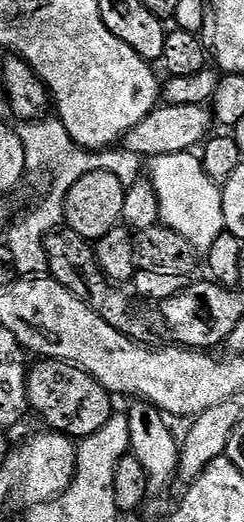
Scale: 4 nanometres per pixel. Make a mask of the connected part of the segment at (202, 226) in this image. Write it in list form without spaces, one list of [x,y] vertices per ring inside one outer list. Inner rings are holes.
[[[188,151],[177,155],[157,155],[150,158],[149,169],[150,165],[149,180],[157,191],[160,222],[179,235],[185,235],[185,239],[189,239],[197,251],[207,251],[213,247],[218,236],[225,231],[223,191],[213,179],[209,179],[209,175],[205,175],[202,160],[194,152]]]

